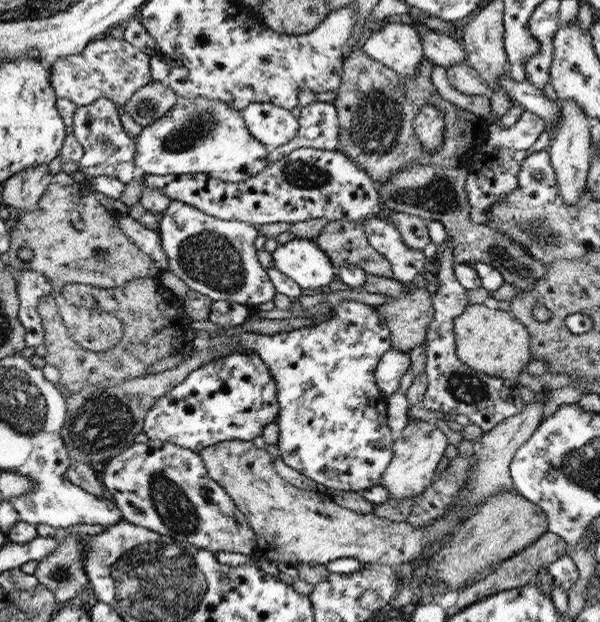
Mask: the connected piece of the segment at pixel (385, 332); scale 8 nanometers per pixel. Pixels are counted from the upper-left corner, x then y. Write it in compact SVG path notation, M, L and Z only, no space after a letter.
M344 300L320 324L273 336L245 332L213 337L205 330L196 330L192 345L195 350L242 346L266 361L277 383L279 439L276 445L287 467L315 480L325 491L331 488L359 493L380 484L393 458L395 435L387 422L388 397L379 390L374 374L381 357L393 348L393 344L385 318L375 312L373 305Z

